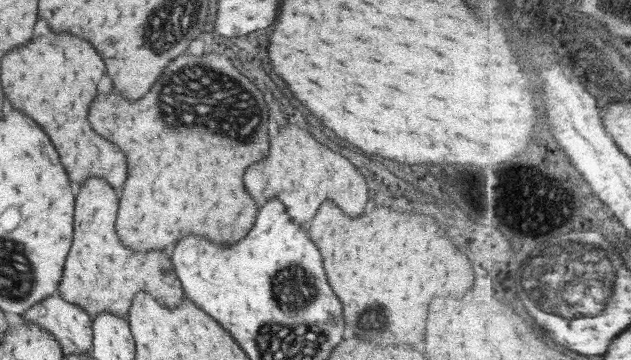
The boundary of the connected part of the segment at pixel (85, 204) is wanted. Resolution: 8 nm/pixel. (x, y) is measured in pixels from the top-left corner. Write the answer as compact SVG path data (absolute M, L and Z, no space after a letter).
M87 179L85 185L79 187L73 211L73 243L65 258L56 293L63 301L87 312L90 320L102 311L123 317L137 291L149 293L163 307L177 305L181 301L181 289L169 257L161 251L129 253L115 235L115 211L117 197L105 181Z

